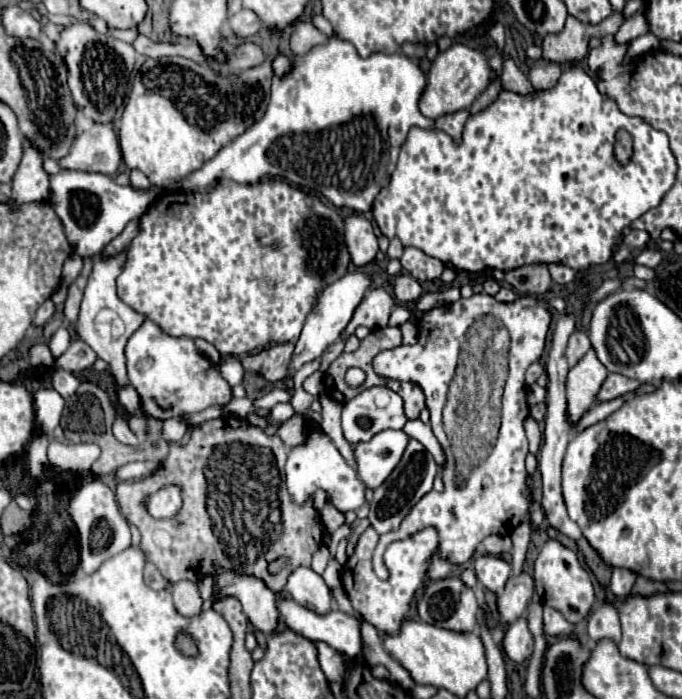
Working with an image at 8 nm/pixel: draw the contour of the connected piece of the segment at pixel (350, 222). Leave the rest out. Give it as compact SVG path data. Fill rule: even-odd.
M358 214L348 216L346 226L344 226L344 238L346 238L346 246L352 256L354 266L362 268L376 258L378 238L372 230L372 224L366 218L362 218Z

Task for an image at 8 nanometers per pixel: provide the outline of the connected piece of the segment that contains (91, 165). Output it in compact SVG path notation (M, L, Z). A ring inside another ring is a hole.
M94 124L76 138L74 146L70 146L70 154L58 164L64 170L86 170L114 176L120 162L122 152L114 128L110 124Z

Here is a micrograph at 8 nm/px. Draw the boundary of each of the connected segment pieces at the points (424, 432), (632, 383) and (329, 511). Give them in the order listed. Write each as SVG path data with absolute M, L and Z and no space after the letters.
M416 418L416 420L408 420L402 430L404 430L410 438L416 438L418 442L422 442L422 444L428 448L428 452L434 456L434 460L438 462L438 466L444 464L442 448L440 448L440 444L438 444L438 440L436 440L436 436L432 434L432 430L430 430L428 424L424 424L420 418Z
M608 374L606 382L602 384L602 390L598 394L598 402L606 402L606 400L612 400L624 392L630 392L630 390L636 390L640 386L638 380L630 380L622 374Z
M324 504L324 510L322 510L322 524L324 524L330 532L334 532L334 530L338 530L338 528L344 524L344 514L336 512L330 504Z

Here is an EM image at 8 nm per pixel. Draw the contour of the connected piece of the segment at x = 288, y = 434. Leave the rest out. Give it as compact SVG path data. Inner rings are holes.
M294 414L292 418L288 418L286 422L282 422L276 430L276 434L282 438L282 442L292 448L292 446L298 446L304 442L304 418L300 414Z

